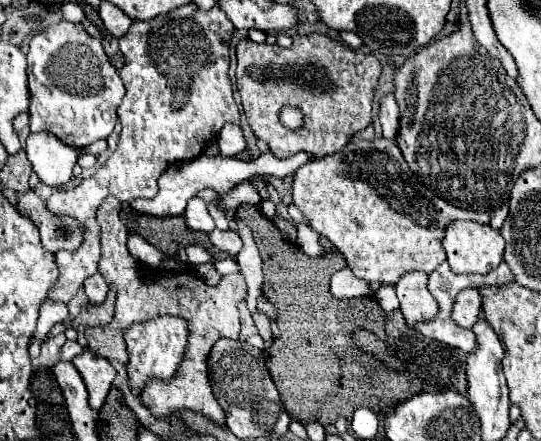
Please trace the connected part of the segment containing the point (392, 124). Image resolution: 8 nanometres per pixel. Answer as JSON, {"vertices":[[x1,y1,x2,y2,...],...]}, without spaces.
{"vertices":[[392,93,384,95,380,99,380,123,382,123,382,129,384,129,384,137,388,139,396,139,398,135,398,105,396,105,396,99]]}

